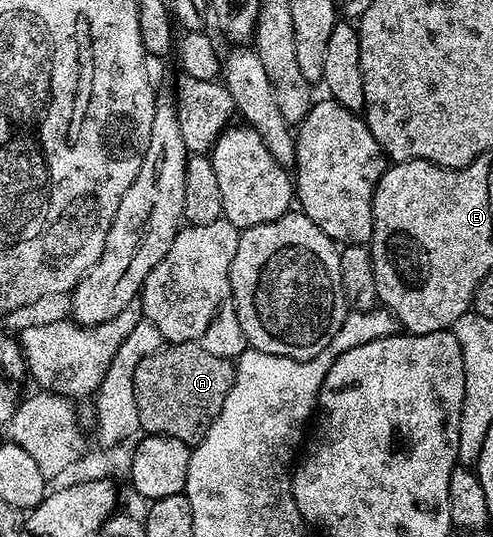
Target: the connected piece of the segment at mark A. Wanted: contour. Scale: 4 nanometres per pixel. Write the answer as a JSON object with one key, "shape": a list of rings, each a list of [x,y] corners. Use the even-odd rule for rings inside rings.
{"shape":[[[171,342],[163,345],[162,349],[152,356],[140,360],[136,368],[134,395],[139,427],[146,430],[147,435],[163,434],[180,440],[185,446],[197,446],[216,420],[220,408],[224,408],[224,400],[234,383],[234,367],[235,363],[231,359],[212,356],[212,352],[204,352],[204,348],[191,342]]]}

